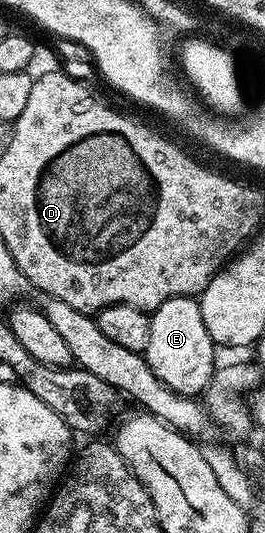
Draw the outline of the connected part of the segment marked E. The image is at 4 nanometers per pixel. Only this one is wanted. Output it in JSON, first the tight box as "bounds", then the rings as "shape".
{"bounds":[145,296,217,397],"shape":[[[193,296],[169,298],[150,313],[150,318],[149,346],[145,355],[153,374],[157,374],[165,386],[177,390],[177,394],[198,397],[206,393],[217,367],[217,346],[211,341],[209,330],[205,330],[198,299]]]}

